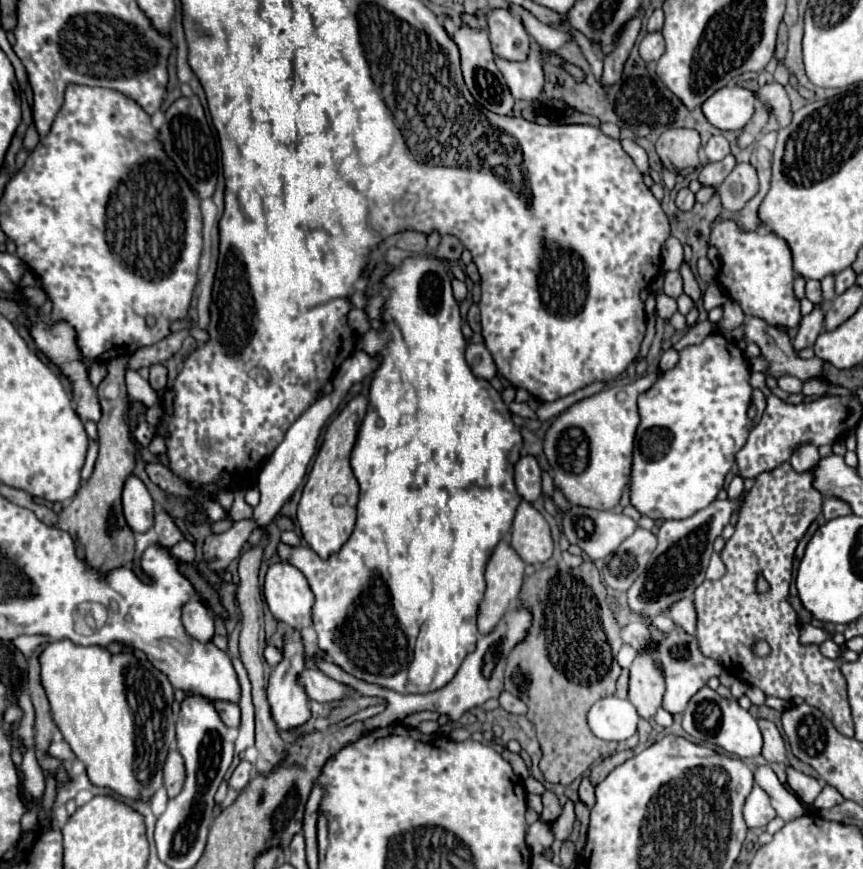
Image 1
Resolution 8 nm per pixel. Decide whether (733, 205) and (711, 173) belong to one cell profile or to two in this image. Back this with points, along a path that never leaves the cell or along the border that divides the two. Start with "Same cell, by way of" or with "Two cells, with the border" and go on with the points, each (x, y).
Two cells, with the border (717, 192), (723, 181), (729, 176), (729, 173), (735, 168), (738, 160)

